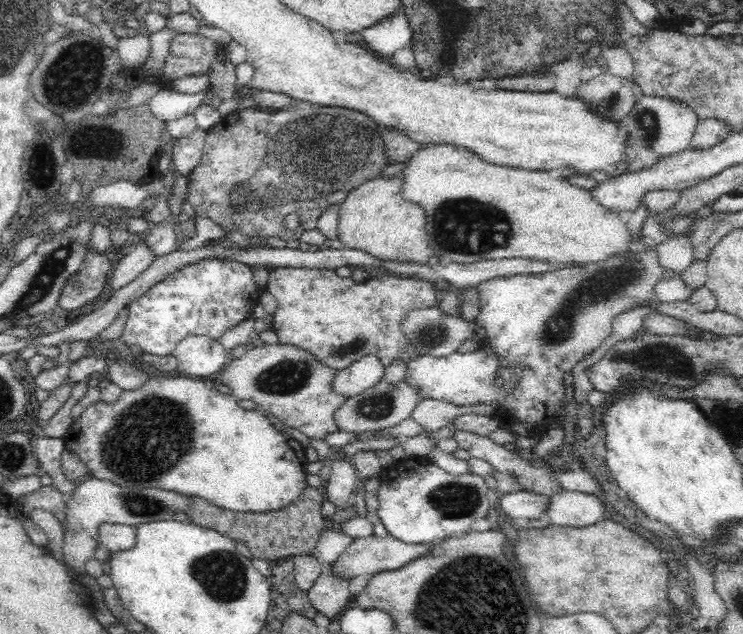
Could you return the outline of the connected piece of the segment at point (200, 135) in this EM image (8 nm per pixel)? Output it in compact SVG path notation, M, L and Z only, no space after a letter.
M197 127L192 134L182 140L175 140L170 145L172 152L172 167L180 175L189 176L200 162L205 146L207 132Z

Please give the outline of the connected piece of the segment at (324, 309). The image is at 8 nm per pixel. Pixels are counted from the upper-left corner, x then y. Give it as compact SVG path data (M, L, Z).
M272 268L269 270L268 284L265 288L277 301L273 314L272 329L276 332L280 344L292 344L296 348L312 352L322 364L334 370L342 370L350 363L371 354L378 358L384 367L399 360L408 364L409 360L418 357L416 348L408 344L402 333L402 320L408 310L422 310L436 306L438 299L434 284L417 278L400 278L385 274L382 278L368 279L356 284L351 278L340 278L334 270L318 268Z

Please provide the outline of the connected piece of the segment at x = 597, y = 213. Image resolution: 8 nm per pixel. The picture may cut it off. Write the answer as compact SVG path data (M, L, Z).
M427 145L426 148L414 152L406 164L406 168L401 171L402 176L402 199L406 199L411 203L416 203L426 213L426 236L428 237L428 244L433 250L433 254L441 259L443 262L459 262L462 264L470 264L481 260L496 260L509 258L527 258L537 260L540 262L549 262L553 260L560 265L585 265L586 263L598 263L609 259L614 255L629 255L632 246L632 236L630 230L626 227L618 212L610 211L604 208L598 201L593 199L593 196L585 188L574 186L566 182L562 178L554 179L548 175L548 171L533 171L524 170L523 168L514 168L509 166L500 166L487 163L482 159L461 147L454 147L453 145Z

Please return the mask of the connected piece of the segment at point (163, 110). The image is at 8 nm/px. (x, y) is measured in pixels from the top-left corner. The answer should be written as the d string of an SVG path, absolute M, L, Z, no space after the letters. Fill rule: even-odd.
M211 85L206 92L197 94L179 93L172 88L161 88L149 102L149 108L153 116L162 122L182 118L186 112L192 113L202 104L207 92L210 92Z

